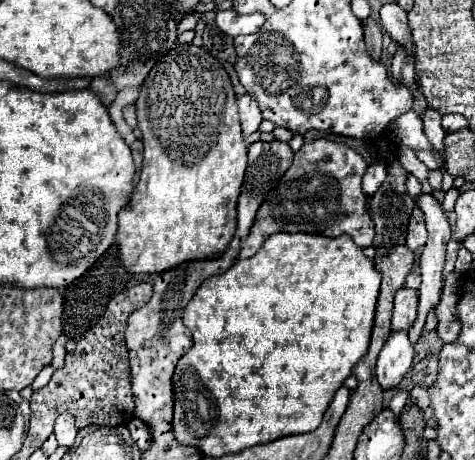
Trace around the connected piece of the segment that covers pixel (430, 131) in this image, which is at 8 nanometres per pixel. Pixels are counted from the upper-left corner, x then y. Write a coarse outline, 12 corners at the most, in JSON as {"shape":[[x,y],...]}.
{"shape":[[430,105],[422,111],[424,135],[446,161],[442,115]]}

